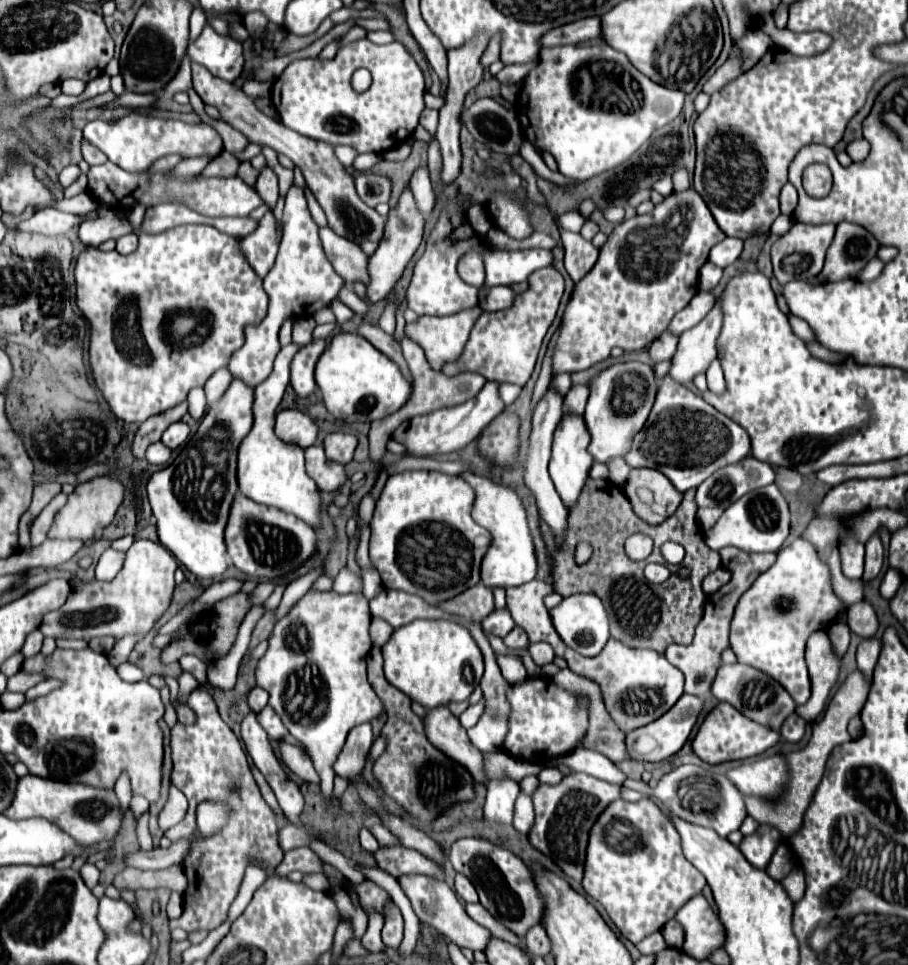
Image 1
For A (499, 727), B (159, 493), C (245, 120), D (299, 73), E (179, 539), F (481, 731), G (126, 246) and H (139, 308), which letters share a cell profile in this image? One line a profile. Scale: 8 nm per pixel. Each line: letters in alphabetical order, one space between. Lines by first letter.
A F
B E
C
D
G
H

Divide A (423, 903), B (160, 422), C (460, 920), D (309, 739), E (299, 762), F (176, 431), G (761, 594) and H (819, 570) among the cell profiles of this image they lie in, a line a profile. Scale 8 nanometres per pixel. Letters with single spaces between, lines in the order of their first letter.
A C
B
D
E
F
G H

